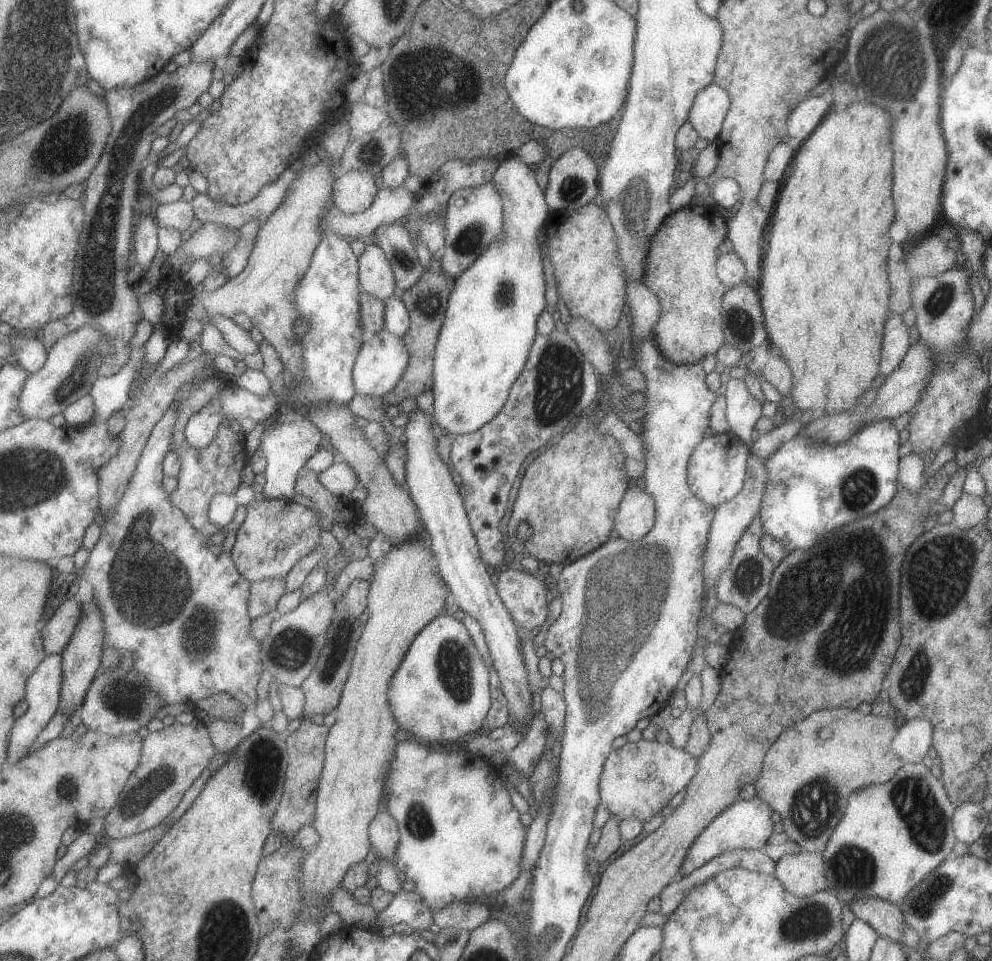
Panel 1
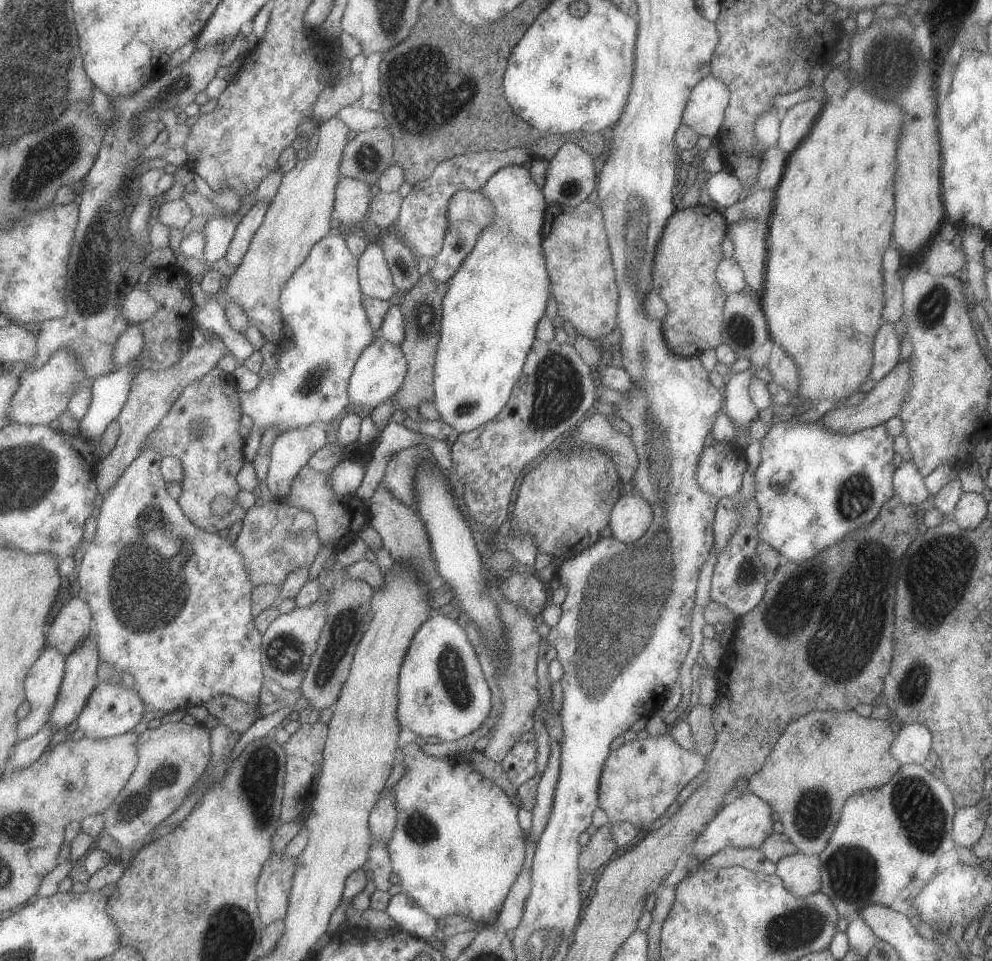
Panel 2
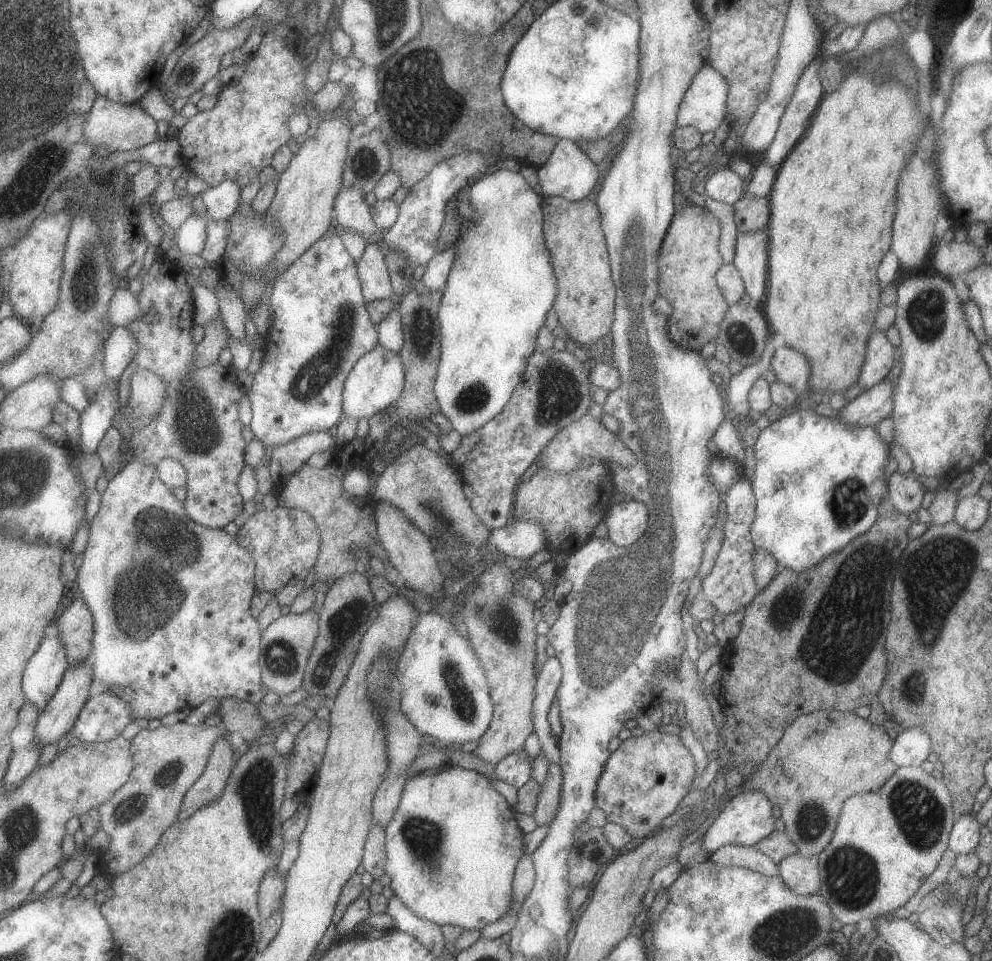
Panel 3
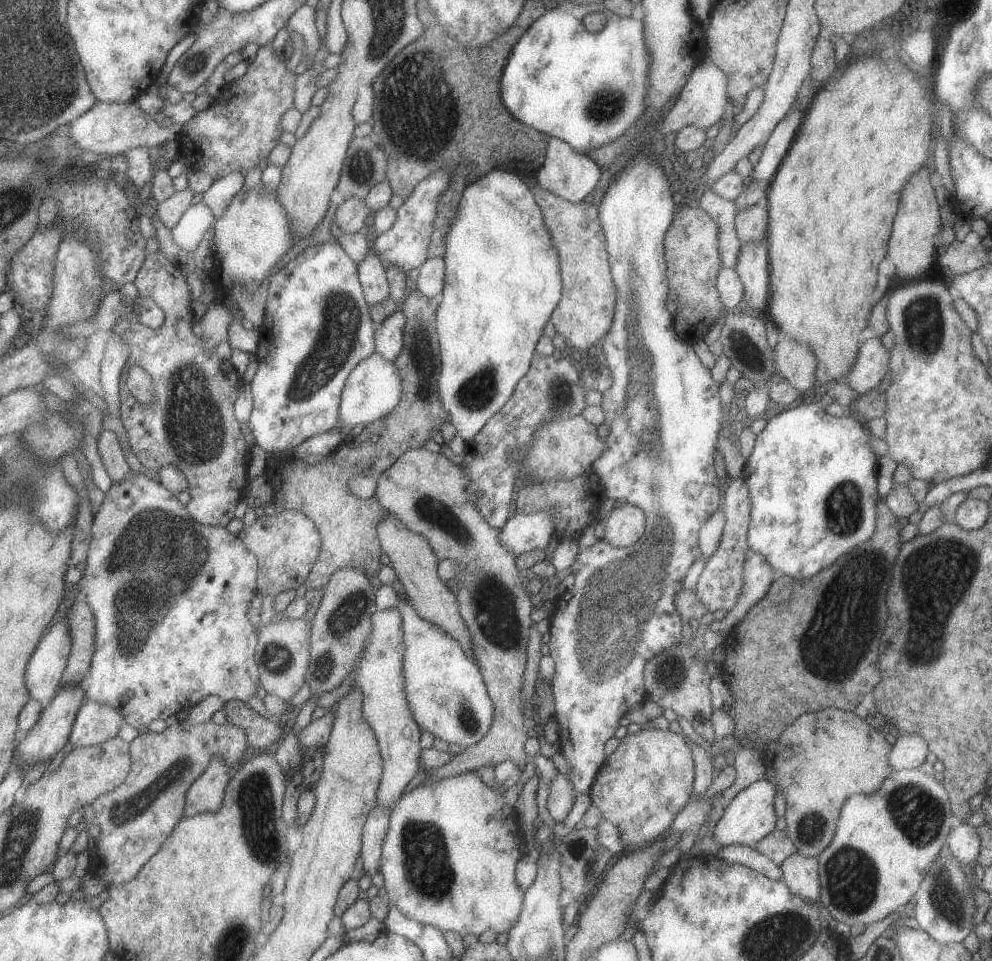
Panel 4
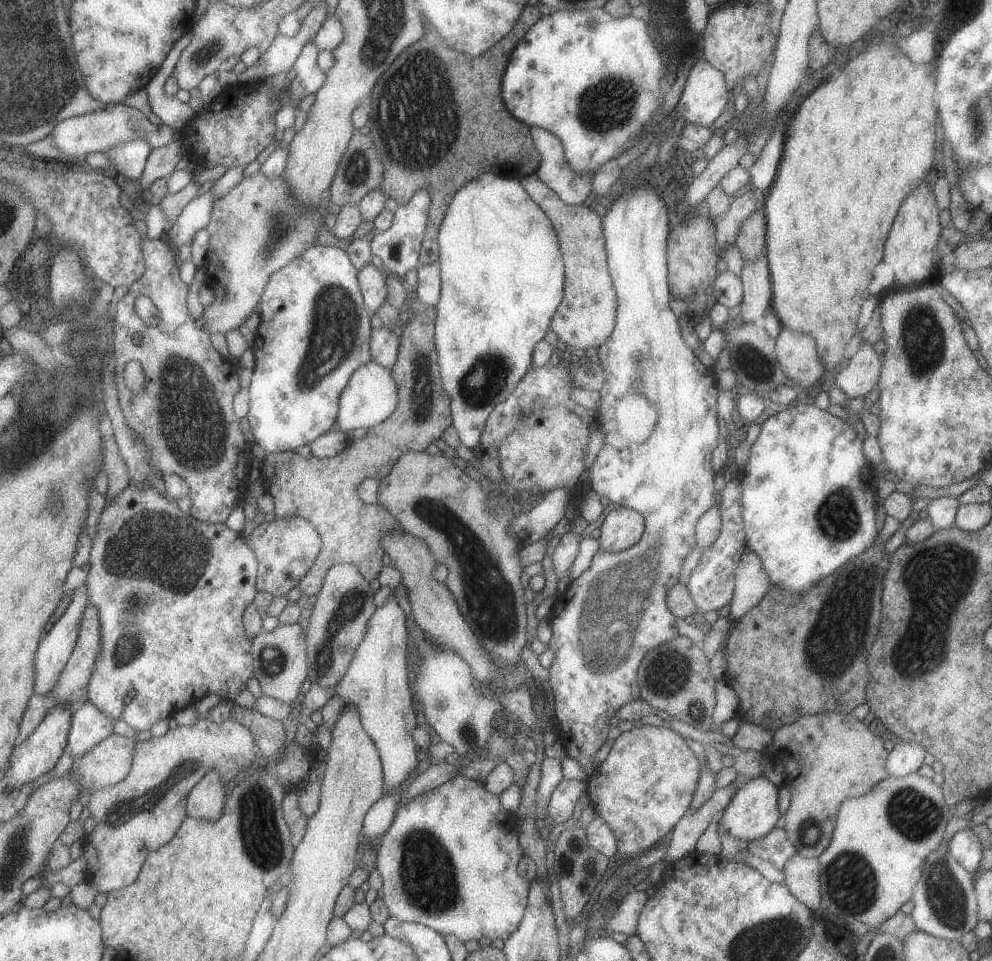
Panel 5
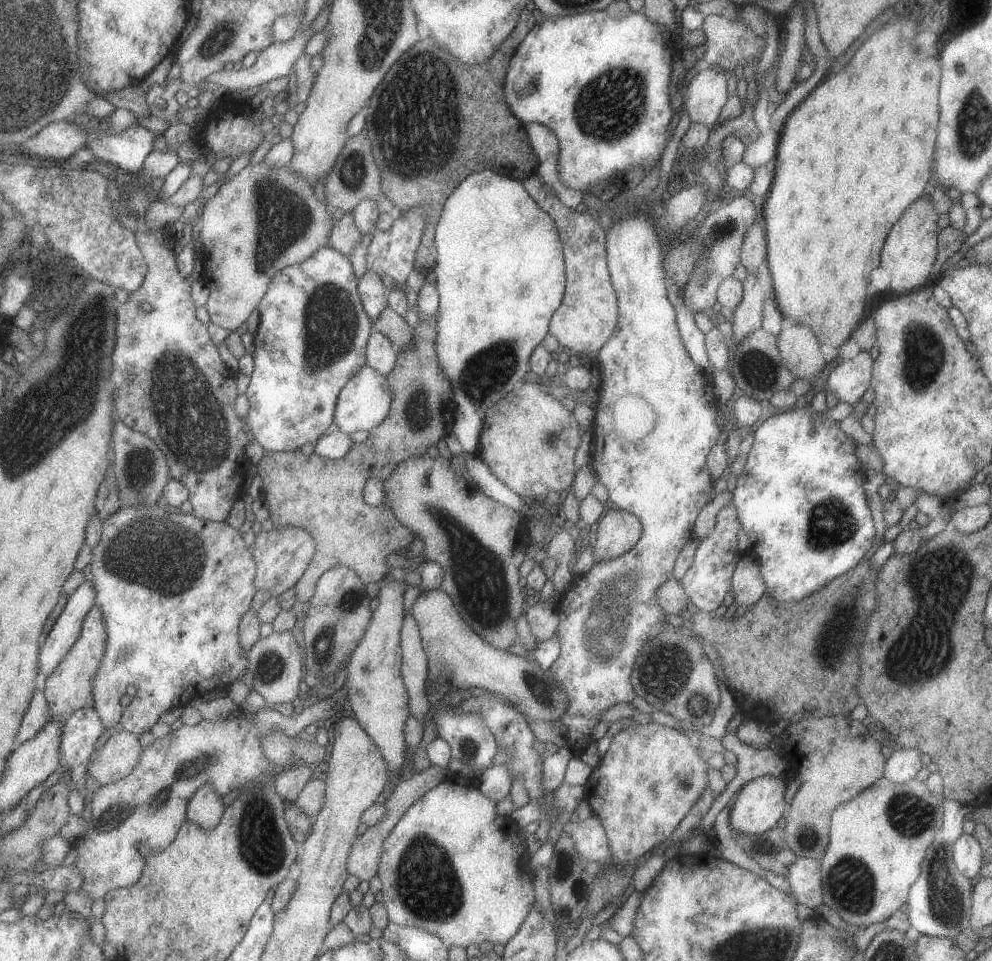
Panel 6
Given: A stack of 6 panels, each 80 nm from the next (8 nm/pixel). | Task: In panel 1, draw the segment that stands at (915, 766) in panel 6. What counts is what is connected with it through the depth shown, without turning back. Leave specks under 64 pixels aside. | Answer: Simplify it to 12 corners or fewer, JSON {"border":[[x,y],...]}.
{"border":[[927,718],[908,720],[891,745],[905,763],[922,763],[933,745]]}

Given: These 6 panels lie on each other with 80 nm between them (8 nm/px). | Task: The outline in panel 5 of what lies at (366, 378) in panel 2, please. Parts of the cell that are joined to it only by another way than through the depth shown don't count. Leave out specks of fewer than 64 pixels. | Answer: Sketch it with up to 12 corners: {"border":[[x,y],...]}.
{"border":[[376,360],[343,392],[341,430],[370,430],[401,403],[394,371]]}

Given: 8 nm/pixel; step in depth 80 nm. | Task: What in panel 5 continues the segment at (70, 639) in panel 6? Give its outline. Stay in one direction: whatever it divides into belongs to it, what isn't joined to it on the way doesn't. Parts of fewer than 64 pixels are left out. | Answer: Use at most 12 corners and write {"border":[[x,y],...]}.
{"border":[[77,591],[42,641],[35,692],[56,690],[79,645],[91,600]]}

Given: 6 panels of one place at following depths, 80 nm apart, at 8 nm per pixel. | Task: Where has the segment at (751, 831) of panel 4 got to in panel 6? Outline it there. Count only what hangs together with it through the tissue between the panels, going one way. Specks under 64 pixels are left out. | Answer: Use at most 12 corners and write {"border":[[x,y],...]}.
{"border":[[783,780],[747,782],[731,806],[729,825],[742,835],[776,827],[789,806]]}

